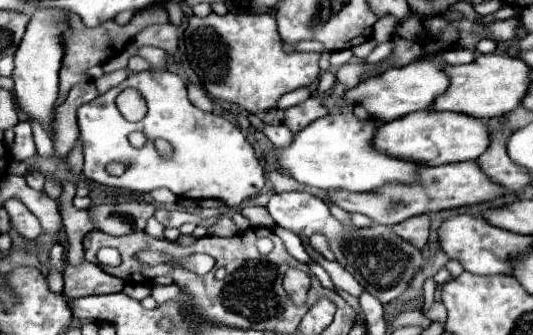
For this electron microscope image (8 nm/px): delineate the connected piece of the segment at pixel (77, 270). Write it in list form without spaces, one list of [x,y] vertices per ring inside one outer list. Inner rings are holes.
[[[84,261],[82,265],[66,265],[64,269],[64,293],[68,297],[120,293],[124,281],[104,273],[98,265]]]

